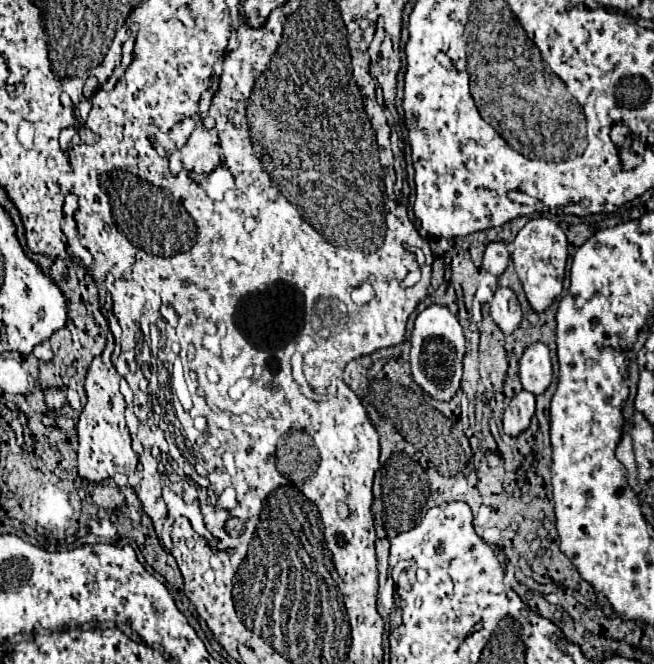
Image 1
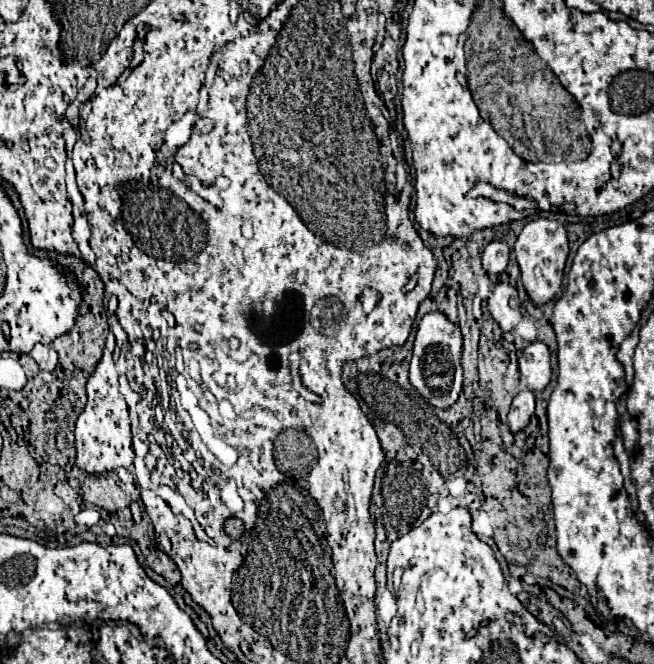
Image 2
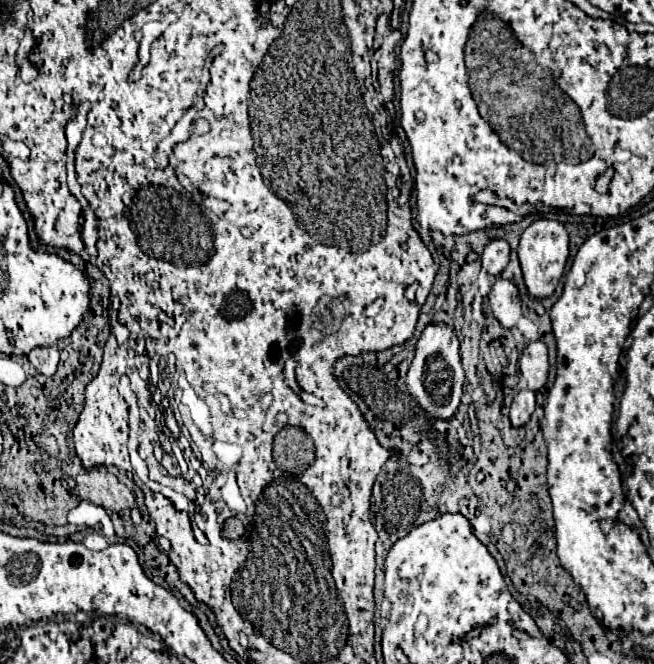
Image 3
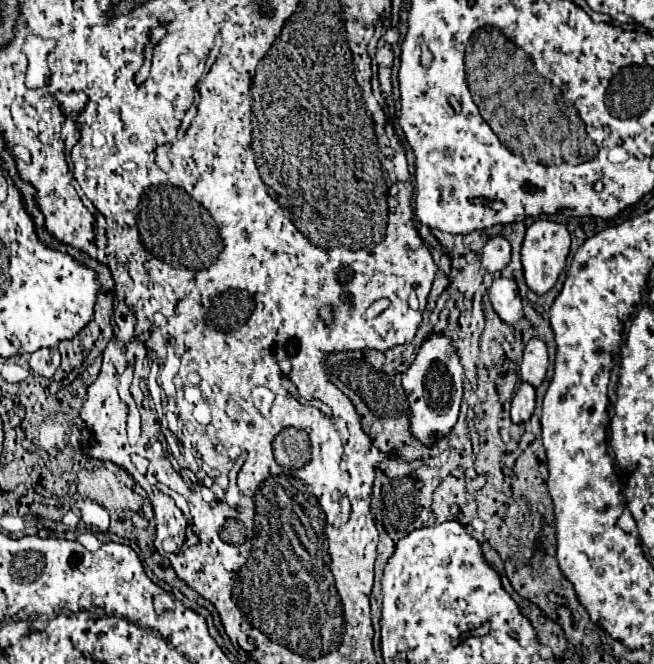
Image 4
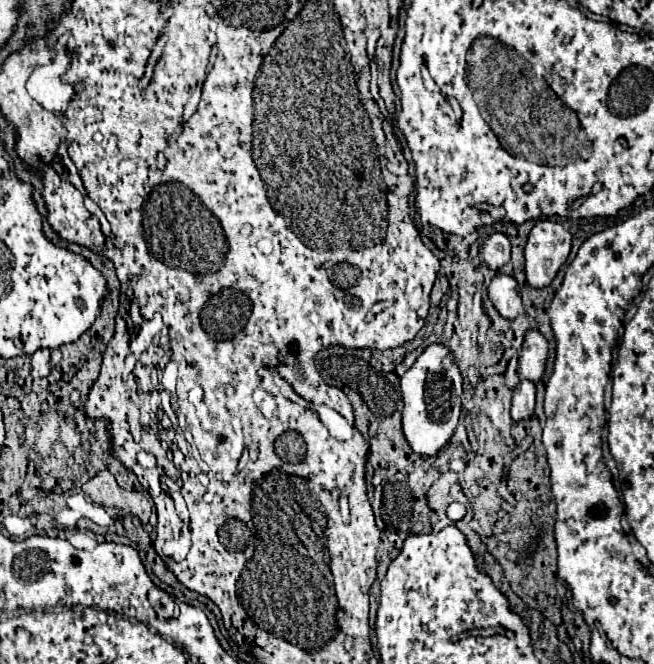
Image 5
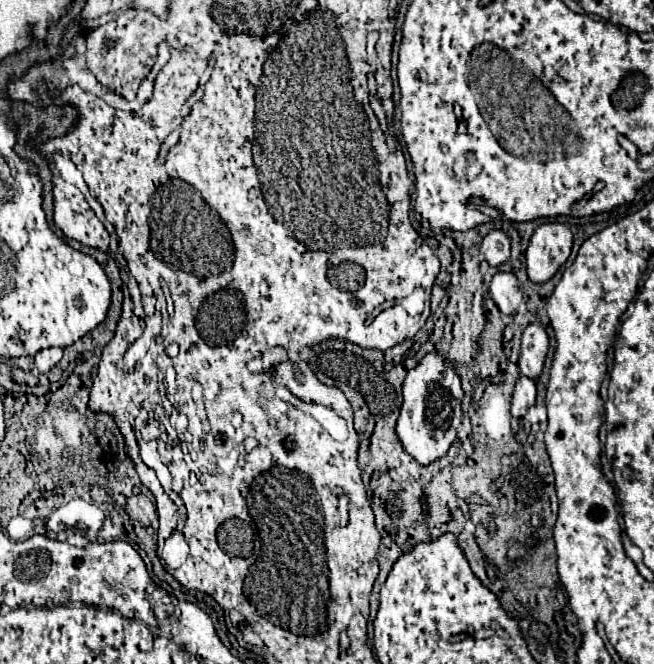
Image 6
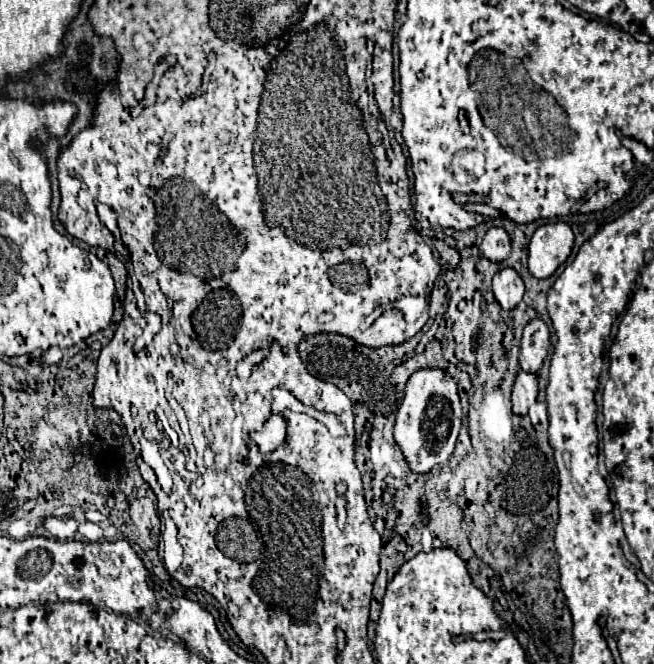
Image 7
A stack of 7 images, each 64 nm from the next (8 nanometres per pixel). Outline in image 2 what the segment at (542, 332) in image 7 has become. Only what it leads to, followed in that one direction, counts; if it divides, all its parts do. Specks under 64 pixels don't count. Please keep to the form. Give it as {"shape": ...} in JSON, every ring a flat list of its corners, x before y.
{"shape":[[544,342,528,344,518,360,518,366,528,390,540,392,550,384,550,376,552,376,550,352]]}

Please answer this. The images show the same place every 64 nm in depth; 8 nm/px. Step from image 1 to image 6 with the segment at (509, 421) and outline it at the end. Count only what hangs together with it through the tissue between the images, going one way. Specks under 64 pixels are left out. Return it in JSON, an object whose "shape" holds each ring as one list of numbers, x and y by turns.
{"shape":[[520,376,514,388,514,398,512,398,512,416,524,416,526,410,534,404,536,400,536,382,528,376]]}

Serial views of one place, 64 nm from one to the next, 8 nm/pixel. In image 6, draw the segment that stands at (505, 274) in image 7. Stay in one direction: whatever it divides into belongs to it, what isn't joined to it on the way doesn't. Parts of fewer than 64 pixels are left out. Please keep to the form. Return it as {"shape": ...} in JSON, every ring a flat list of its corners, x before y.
{"shape":[[498,272,490,284,490,298,496,302,500,312,516,314,522,302,522,286,514,272]]}

